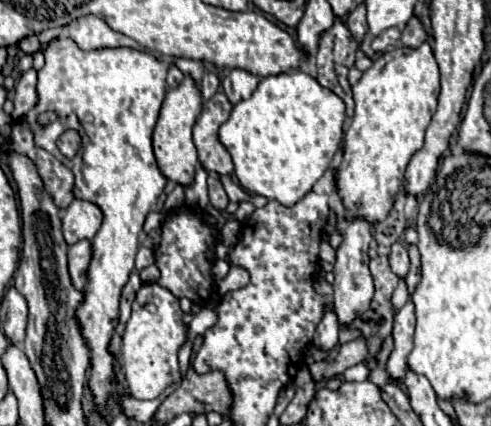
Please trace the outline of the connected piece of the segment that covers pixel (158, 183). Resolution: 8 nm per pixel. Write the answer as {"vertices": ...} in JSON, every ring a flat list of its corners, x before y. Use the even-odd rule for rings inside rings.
{"vertices":[[71,38,53,40,43,50,43,56,45,66,39,70,37,82,39,102,29,110,27,120,33,128,39,128,37,116,57,108,55,100,67,102,75,110,89,136,89,142,83,148,83,176,93,194,91,202,103,210,103,228,99,228,99,234,93,238,85,300,77,310,83,338,91,348,89,388,95,404,103,408,111,396,115,358,107,352,107,346,113,336,113,326,117,324,121,288,135,268,139,232,143,230,145,216,153,204,157,204,157,198,167,184,167,178,159,172,153,156,151,134,167,92,165,78,171,62,135,48,99,48,85,52]]}

